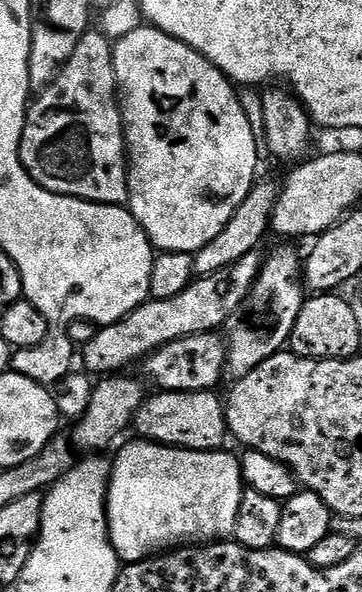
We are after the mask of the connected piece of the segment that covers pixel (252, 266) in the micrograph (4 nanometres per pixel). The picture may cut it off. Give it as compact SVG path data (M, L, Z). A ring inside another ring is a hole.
M259 252L241 256L237 264L229 264L229 268L221 268L221 272L196 277L181 292L177 292L177 296L151 298L139 303L138 308L123 318L96 329L93 340L81 347L81 362L83 358L84 364L93 373L99 374L95 376L111 376L126 371L123 369L134 362L142 363L155 350L182 337L222 331L249 296L264 261L264 255Z

